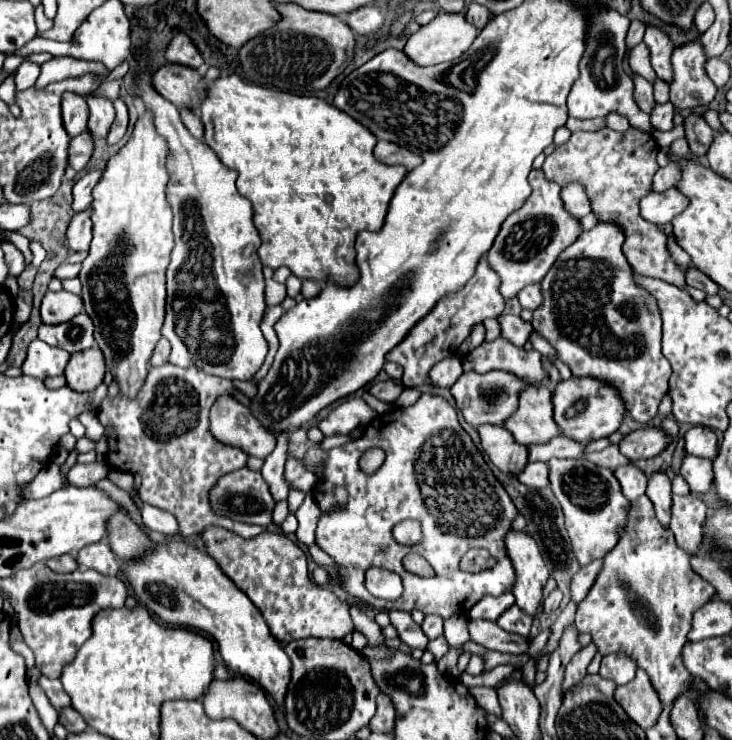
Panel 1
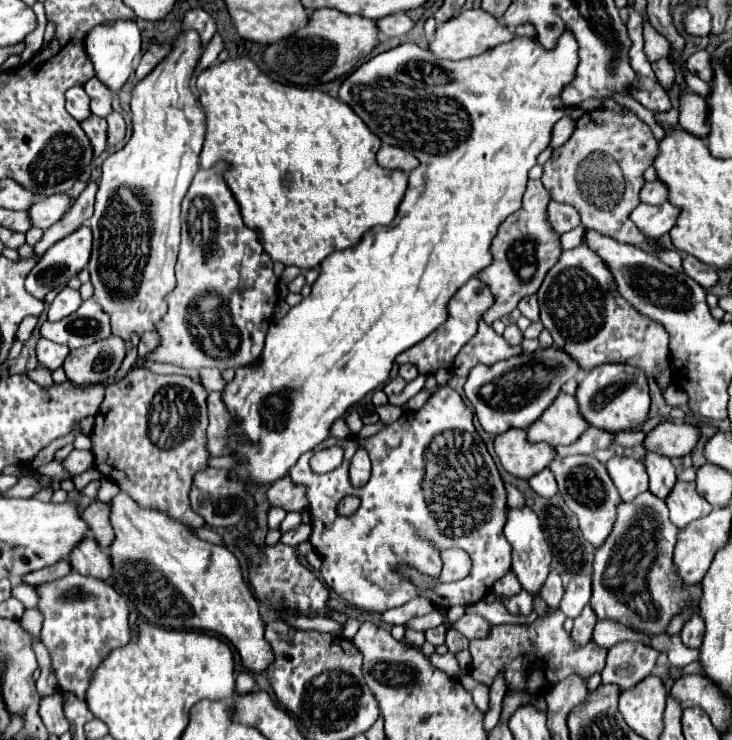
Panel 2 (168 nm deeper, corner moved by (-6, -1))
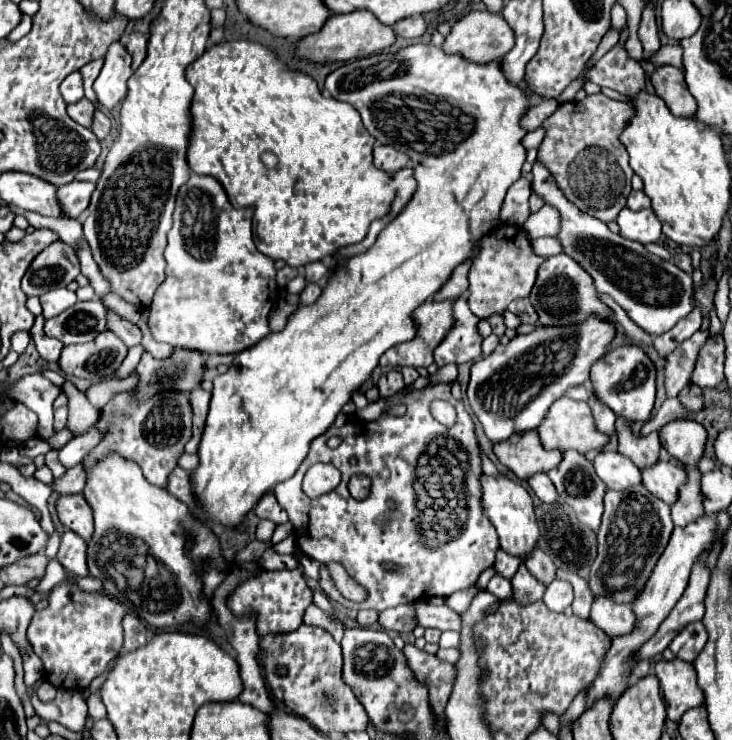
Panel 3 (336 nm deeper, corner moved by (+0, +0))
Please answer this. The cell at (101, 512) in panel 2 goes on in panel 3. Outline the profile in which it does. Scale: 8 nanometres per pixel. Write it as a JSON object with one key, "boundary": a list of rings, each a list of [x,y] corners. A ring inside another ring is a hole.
{"boundary":[[[83,494],[59,496],[55,508],[65,528],[73,530],[83,540],[89,540],[89,534],[93,534],[93,512],[89,510],[89,504],[85,502]]]}

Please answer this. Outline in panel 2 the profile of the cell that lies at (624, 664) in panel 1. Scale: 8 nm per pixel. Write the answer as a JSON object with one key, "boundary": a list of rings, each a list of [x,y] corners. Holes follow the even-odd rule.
{"boundary":[[[621,641],[609,649],[605,669],[601,671],[601,679],[603,683],[619,685],[621,691],[631,689],[651,673],[657,655],[659,651],[645,643]]]}

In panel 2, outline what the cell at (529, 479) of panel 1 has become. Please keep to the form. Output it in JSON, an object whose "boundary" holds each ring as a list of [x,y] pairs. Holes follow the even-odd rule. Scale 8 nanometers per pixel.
{"boundary":[[[545,467],[541,473],[533,475],[529,479],[529,485],[531,485],[531,489],[535,493],[539,493],[543,497],[551,497],[551,495],[557,493],[557,483],[555,483],[555,477],[551,475],[551,469],[549,467]]]}

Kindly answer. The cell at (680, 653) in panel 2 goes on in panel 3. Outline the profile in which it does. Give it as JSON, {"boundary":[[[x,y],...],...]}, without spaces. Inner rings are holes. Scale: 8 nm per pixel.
{"boundary":[[[605,594],[595,596],[589,618],[593,622],[597,622],[597,626],[601,626],[601,630],[605,630],[605,634],[609,638],[613,638],[617,634],[629,634],[629,630],[633,630],[633,626],[635,626],[635,618],[633,618],[633,612],[629,610],[629,606],[617,604],[617,602],[613,602],[613,598],[609,598]]]}

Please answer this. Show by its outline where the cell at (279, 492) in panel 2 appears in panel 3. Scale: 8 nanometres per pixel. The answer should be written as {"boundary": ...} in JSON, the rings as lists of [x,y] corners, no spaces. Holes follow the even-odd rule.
{"boundary":[[[271,492],[265,494],[265,498],[261,498],[261,502],[257,504],[255,514],[257,514],[261,520],[271,520],[271,522],[275,522],[275,524],[287,522],[285,510],[281,510],[281,506],[277,504],[277,500],[273,498]]]}

